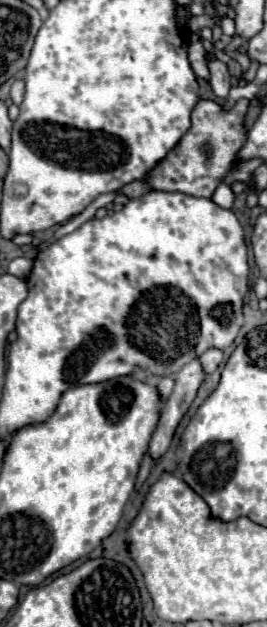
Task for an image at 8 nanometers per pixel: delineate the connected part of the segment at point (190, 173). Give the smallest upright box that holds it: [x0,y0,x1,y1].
[120,99,250,199]

